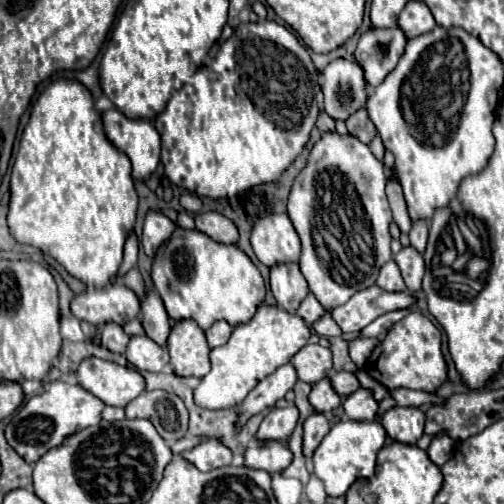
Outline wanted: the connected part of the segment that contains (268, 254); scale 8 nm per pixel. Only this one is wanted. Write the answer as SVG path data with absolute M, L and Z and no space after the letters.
M271 213L259 219L251 231L251 245L257 259L267 267L297 263L301 255L301 239L287 213Z

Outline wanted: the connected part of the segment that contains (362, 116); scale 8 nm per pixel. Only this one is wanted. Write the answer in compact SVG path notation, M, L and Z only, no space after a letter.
M359 109L357 113L353 113L347 119L347 129L353 137L357 137L359 141L363 141L367 145L377 137L377 129L375 129L373 121L369 121L369 115L365 109Z

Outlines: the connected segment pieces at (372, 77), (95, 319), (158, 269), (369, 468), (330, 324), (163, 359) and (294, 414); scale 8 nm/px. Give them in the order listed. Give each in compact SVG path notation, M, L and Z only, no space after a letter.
M369 27L361 35L355 59L363 67L365 79L371 89L377 87L395 69L397 61L401 59L401 53L405 53L405 45L407 37L401 27L393 29Z
M113 283L103 289L87 289L73 297L71 313L93 325L127 323L139 315L141 301L125 285Z
M181 227L157 251L151 277L169 317L175 321L193 319L203 331L219 319L231 327L249 323L257 307L263 305L267 291L259 269L237 245L223 245L197 229L187 231Z
M339 421L323 437L319 447L313 451L313 473L323 481L329 497L343 497L353 481L361 477L373 477L375 459L385 443L385 429L377 421Z
M327 311L317 323L313 323L313 329L319 333L319 335L325 335L325 337L333 337L333 335L341 335L341 329L339 325L331 319L331 313Z
M145 335L131 337L125 357L139 371L161 371L169 363L167 349Z
M291 403L289 407L275 407L271 409L259 425L257 441L287 441L295 429L299 411Z

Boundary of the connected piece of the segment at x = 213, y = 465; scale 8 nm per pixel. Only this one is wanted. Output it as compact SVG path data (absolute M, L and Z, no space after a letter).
M209 437L209 439L203 439L191 451L183 453L183 457L187 461L191 461L199 471L211 471L211 469L217 469L217 467L231 465L233 455L225 445L221 445L217 439Z

